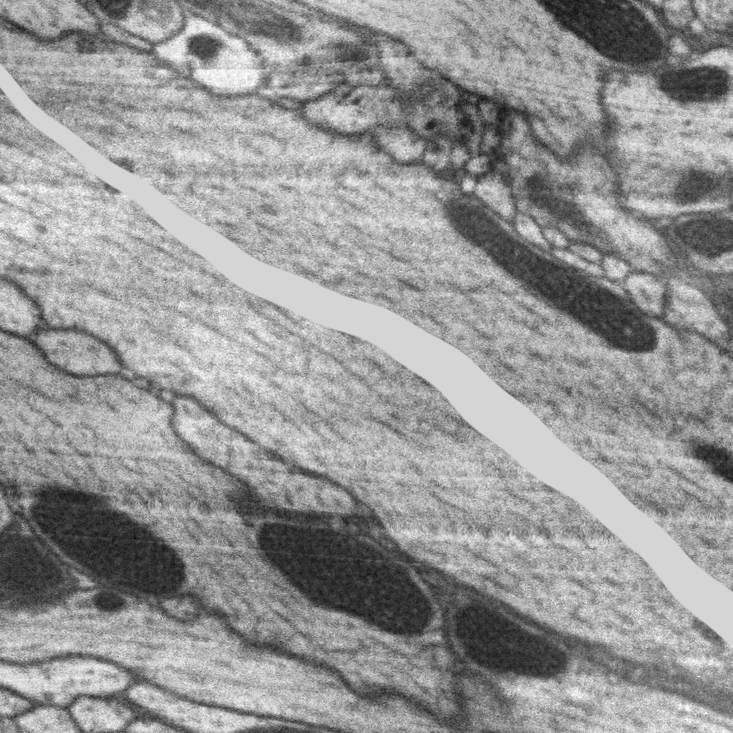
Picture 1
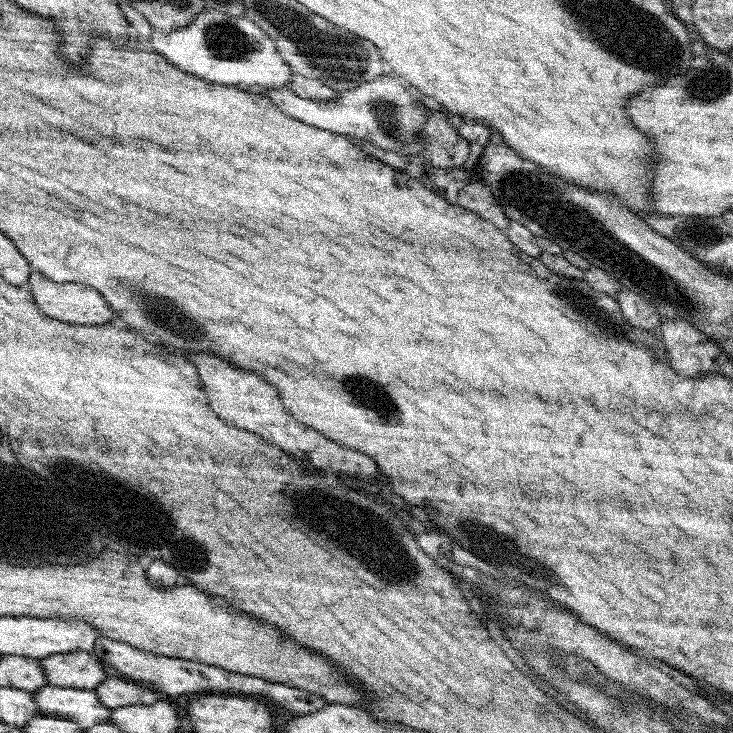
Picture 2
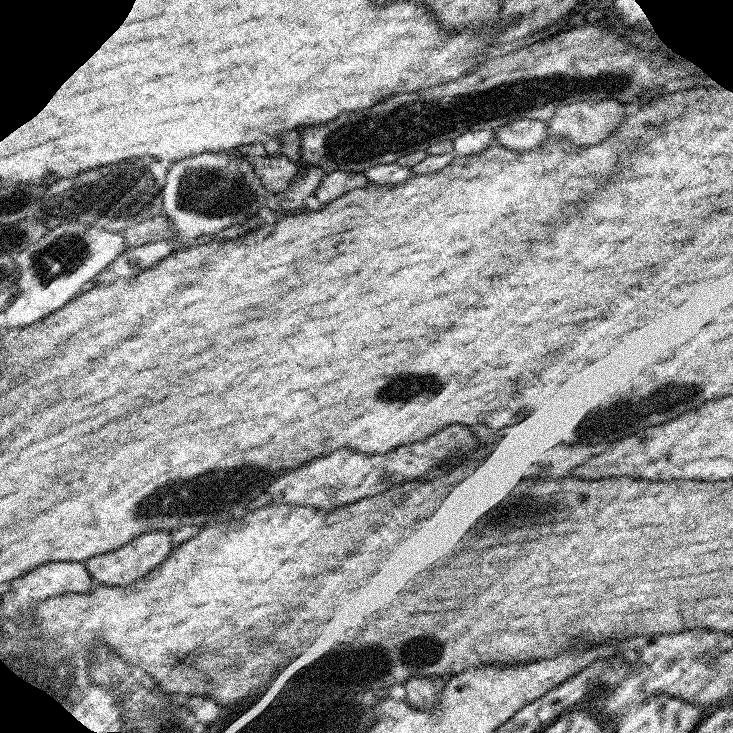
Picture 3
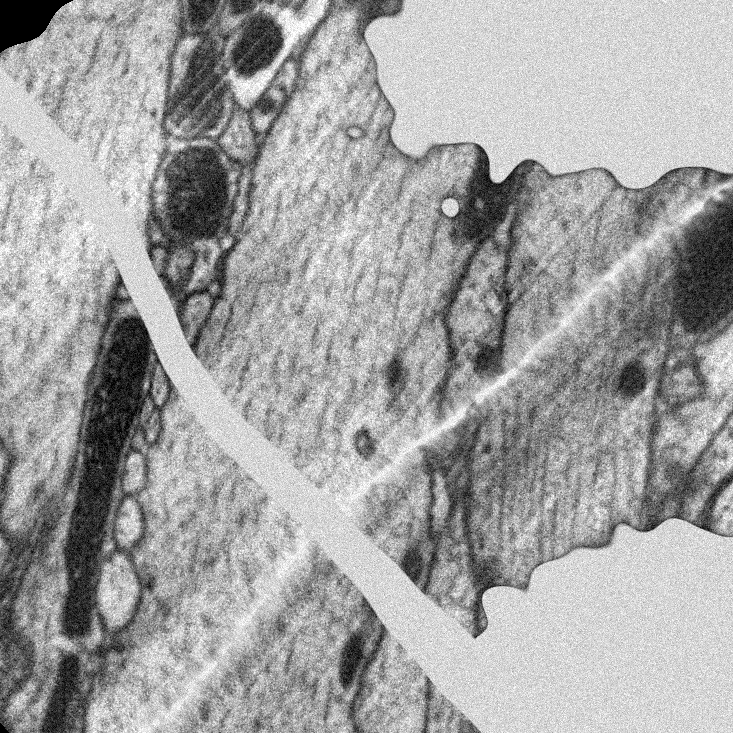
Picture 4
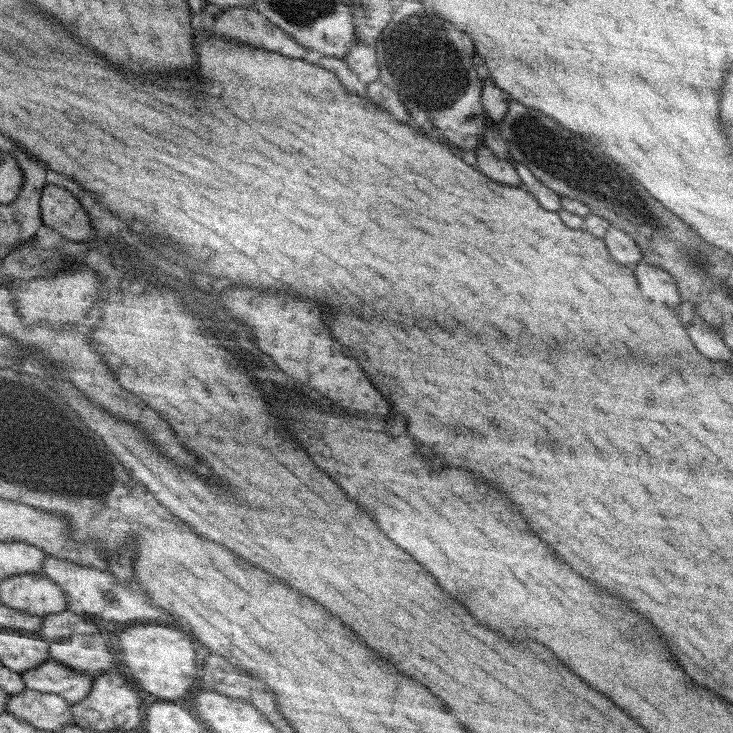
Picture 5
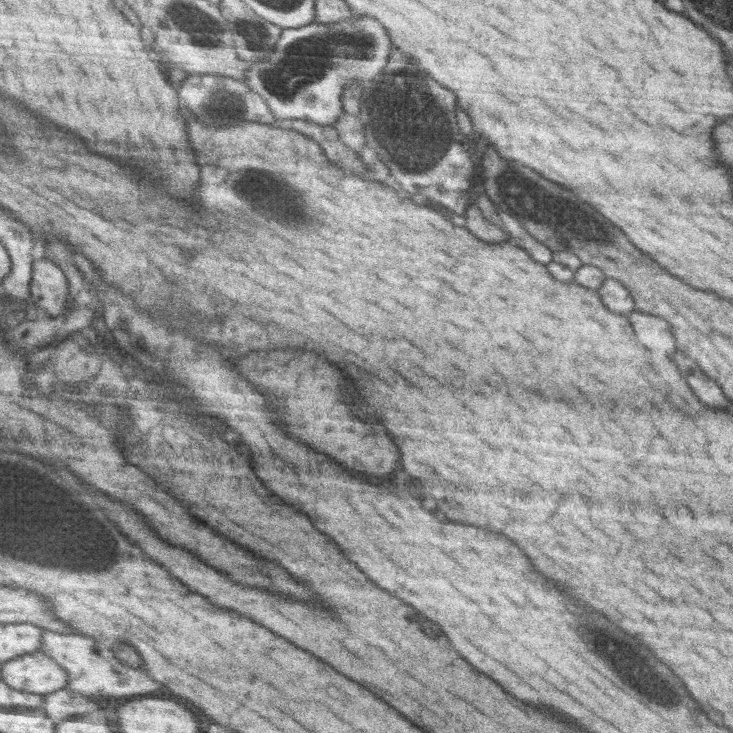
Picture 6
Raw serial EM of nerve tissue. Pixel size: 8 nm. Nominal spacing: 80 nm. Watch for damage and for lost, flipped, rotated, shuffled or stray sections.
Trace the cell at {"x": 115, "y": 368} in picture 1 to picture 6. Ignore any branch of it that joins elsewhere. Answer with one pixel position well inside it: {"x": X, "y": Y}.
{"x": 50, "y": 290}

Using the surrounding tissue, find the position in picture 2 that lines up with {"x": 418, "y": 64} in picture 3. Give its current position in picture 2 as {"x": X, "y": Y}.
{"x": 625, "y": 191}

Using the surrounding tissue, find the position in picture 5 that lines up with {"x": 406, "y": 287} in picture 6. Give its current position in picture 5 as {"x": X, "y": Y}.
{"x": 416, "y": 228}

